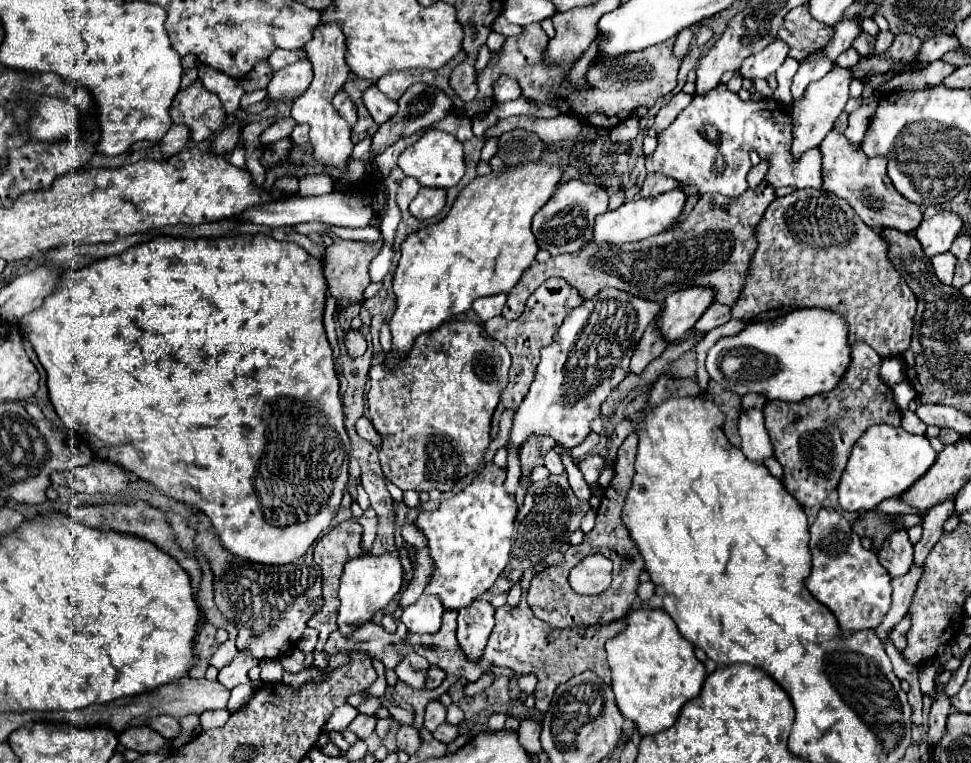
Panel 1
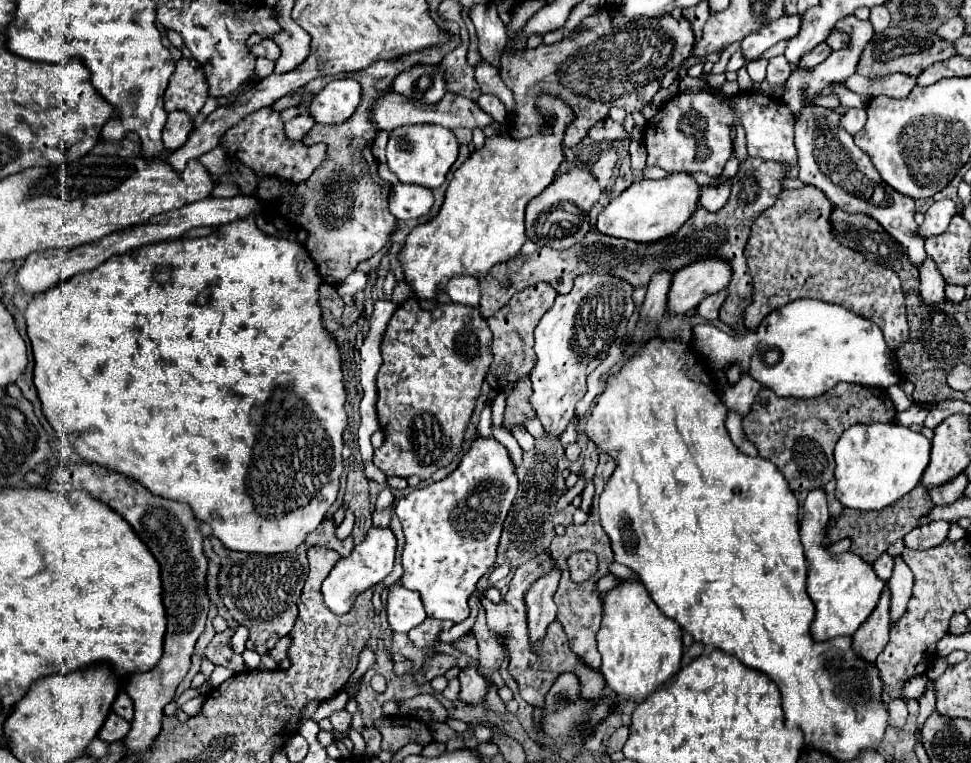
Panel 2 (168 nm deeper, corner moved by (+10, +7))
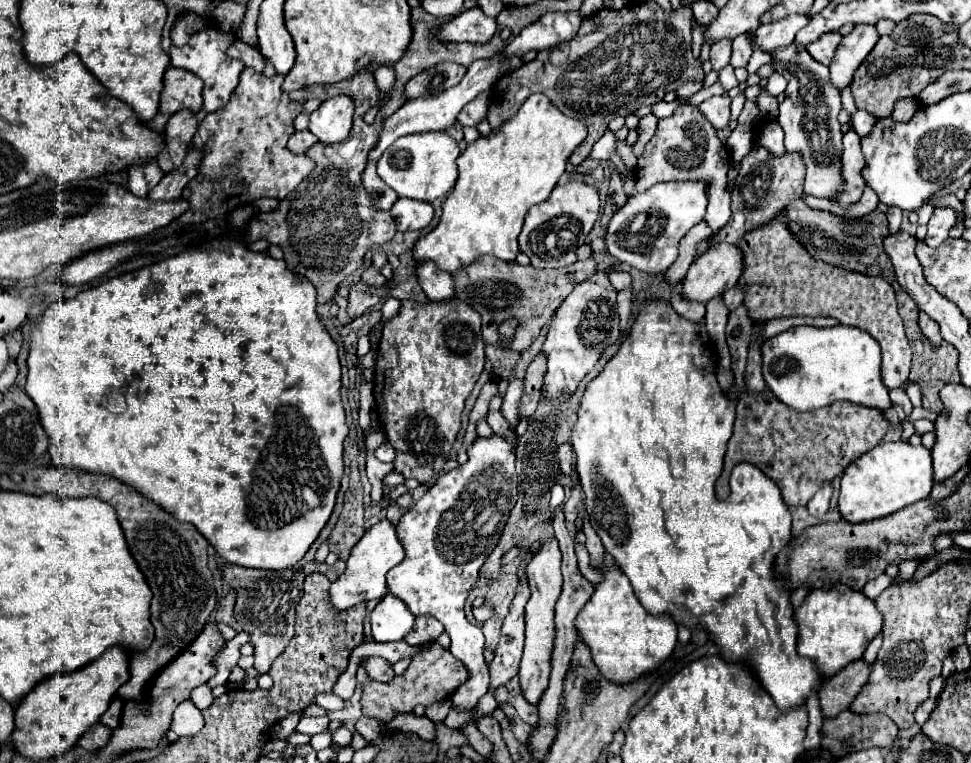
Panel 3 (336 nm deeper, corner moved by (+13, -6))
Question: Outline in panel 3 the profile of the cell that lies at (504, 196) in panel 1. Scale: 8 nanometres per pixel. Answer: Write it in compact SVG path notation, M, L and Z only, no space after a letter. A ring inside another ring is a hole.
M530 95L518 113L502 123L500 129L492 129L488 137L478 137L460 153L456 159L458 181L442 203L442 217L438 225L428 235L424 235L424 239L418 239L414 247L414 259L432 259L448 273L474 263L480 255L496 255L498 259L514 261L518 255L518 235L528 209L548 199L550 191L566 169L568 157L584 139L586 125L580 119L564 115L546 95Z

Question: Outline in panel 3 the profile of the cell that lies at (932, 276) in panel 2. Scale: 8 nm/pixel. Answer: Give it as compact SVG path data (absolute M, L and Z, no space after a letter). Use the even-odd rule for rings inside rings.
M920 313L918 325L920 325L920 331L924 333L924 337L930 341L930 345L932 345L932 347L940 347L942 337L940 337L940 327L938 327L938 323L932 321L932 319L928 319L928 315L922 315L922 313Z

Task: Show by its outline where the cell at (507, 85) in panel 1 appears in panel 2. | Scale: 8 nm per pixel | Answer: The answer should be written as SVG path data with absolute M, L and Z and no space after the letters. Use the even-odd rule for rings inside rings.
M495 4L473 6L469 18L475 24L479 36L479 54L483 62L491 64L493 68L499 68L503 48L507 46L507 30L497 16Z

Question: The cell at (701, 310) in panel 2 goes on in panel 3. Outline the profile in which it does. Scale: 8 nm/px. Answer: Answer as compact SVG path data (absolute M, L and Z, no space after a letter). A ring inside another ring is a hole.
M738 285L724 293L724 303L726 303L726 307L728 307L730 311L734 311L742 301L744 301L744 289L738 287Z

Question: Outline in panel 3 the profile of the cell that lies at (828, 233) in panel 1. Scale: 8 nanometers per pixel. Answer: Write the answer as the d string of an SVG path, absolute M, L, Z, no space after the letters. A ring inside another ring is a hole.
M780 215L764 227L758 227L752 233L744 235L738 245L744 253L744 275L740 283L744 283L746 289L744 305L750 319L768 321L794 315L834 317L842 325L858 327L870 333L882 347L880 377L884 379L886 389L892 391L906 385L912 351L904 335L904 323L898 315L894 289L888 281L852 273L812 259L804 251L804 247L800 247L796 239L792 239L792 233L788 231L788 227L784 227L784 219L780 219Z

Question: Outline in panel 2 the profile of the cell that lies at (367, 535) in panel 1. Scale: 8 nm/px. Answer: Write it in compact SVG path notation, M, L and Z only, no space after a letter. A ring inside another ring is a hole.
M325 518L319 530L311 532L307 540L293 552L283 552L283 554L273 554L273 556L263 556L263 554L247 554L247 552L233 552L225 548L219 540L213 536L209 538L213 544L215 554L221 558L221 570L217 576L219 582L219 596L233 616L233 620L249 630L249 640L247 640L247 650L255 650L259 654L267 654L281 636L289 634L295 618L297 618L297 600L301 598L303 584L307 578L309 562L307 562L307 548L313 544L339 544L339 538L335 538L337 524L333 518Z

